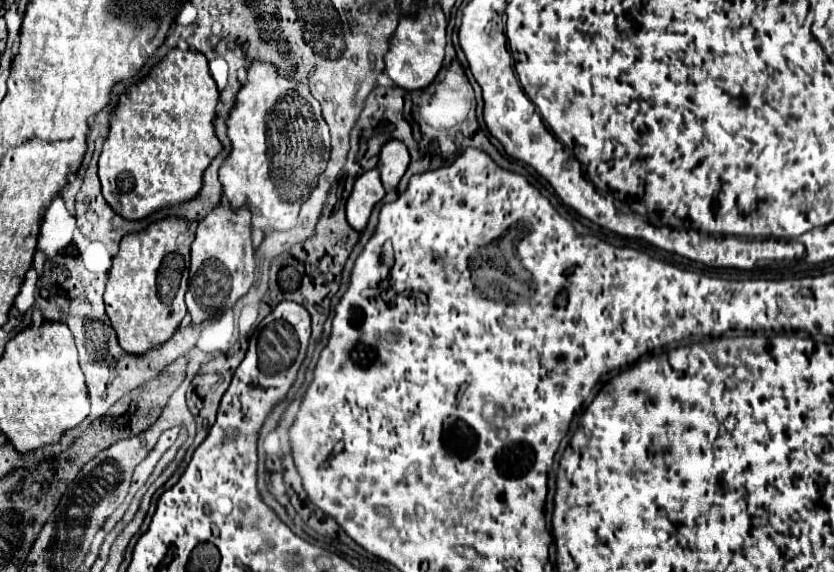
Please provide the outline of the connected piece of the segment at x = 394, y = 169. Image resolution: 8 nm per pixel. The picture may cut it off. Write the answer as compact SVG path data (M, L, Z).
M399 140L387 142L381 150L381 158L379 158L379 164L377 164L377 170L381 172L383 184L397 188L397 184L403 178L407 166L409 166L409 152L407 152L405 144L399 142Z

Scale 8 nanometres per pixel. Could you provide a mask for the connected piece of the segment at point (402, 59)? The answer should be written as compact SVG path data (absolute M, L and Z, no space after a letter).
M427 6L419 8L417 18L401 18L393 38L391 38L391 48L385 54L385 74L389 74L389 78L403 90L423 90L425 86L429 86L443 62L445 56L445 16L441 12L439 6L433 6L435 10L435 20L431 18L431 10Z

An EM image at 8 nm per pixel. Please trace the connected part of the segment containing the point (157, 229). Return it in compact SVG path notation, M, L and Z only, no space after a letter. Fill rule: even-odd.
M181 218L159 220L147 230L129 234L121 240L105 288L105 308L117 340L127 354L141 356L165 344L185 318L187 308L183 296L189 280L191 242L189 224Z

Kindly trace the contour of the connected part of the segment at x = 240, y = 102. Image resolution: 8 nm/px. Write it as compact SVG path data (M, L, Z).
M253 62L247 72L247 84L239 90L237 102L227 120L227 136L231 138L233 150L219 168L219 182L231 210L237 210L241 206L251 210L253 228L259 228L265 234L291 230L297 224L301 204L309 198L329 162L329 128L321 116L319 102L311 96L305 84L295 82L289 76L281 76L275 66L267 62Z

